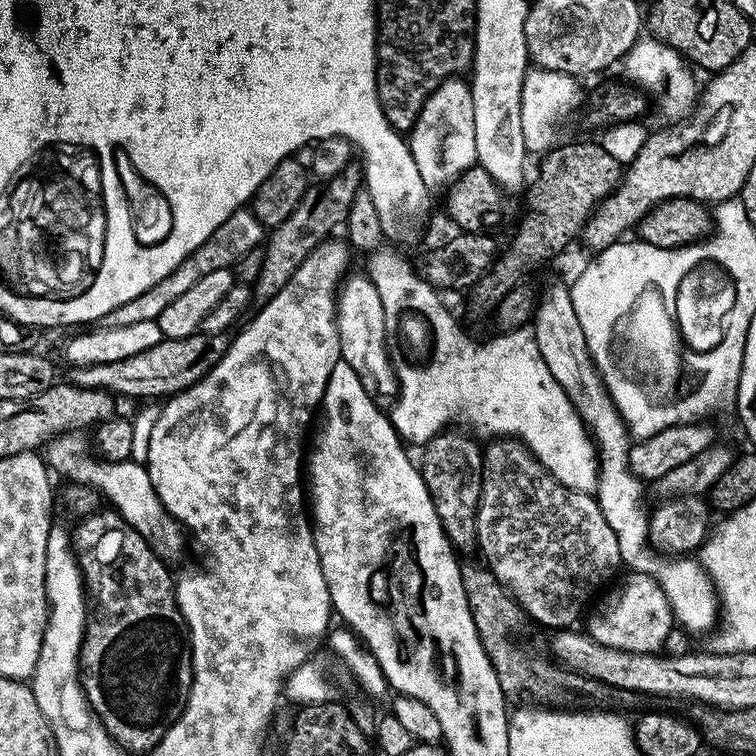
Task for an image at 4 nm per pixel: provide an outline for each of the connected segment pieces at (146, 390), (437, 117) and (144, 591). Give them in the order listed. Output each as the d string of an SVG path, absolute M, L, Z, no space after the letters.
M202 331L181 340L162 339L150 346L150 350L130 354L130 358L122 358L118 362L73 367L70 380L80 388L100 388L104 392L111 392L116 398L133 396L136 400L144 400L140 402L152 402L155 396L177 396L182 390L194 386L222 359L229 343L229 337L225 334L211 336Z
M453 78L440 84L438 90L426 98L407 141L408 149L414 154L418 174L422 174L422 182L426 182L428 191L433 194L451 189L462 173L477 167L474 150L474 98L469 81Z
M93 510L87 513L81 519L84 521L77 526L76 532L74 528L71 533L72 546L76 550L76 560L80 564L80 574L84 578L84 587L87 595L94 601L94 611L91 613L87 628L84 629L84 641L80 647L80 684L84 688L92 711L125 753L144 752L144 754L148 754L151 753L154 746L158 746L158 742L164 737L165 730L180 717L180 711L183 710L184 703L188 700L188 691L192 685L192 647L188 641L188 627L176 605L174 576L173 573L168 573L169 565L160 559L158 553L146 542L146 538L142 538L142 534L138 534L138 530L127 524L119 514L112 510L100 511Z

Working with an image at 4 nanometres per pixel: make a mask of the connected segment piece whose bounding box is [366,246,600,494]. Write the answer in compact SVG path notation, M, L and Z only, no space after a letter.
M381 247L369 255L370 262L366 270L382 301L387 340L395 341L394 338L399 332L402 335L401 344L408 349L400 350L396 344L389 347L389 355L398 379L398 394L390 408L390 419L401 440L409 445L419 445L420 436L437 436L445 426L451 425L448 423L455 416L460 416L462 423L469 424L464 426L471 429L477 437L519 440L562 486L575 492L595 493L600 477L596 445L574 410L566 390L558 386L554 374L550 374L550 366L542 362L542 353L538 350L538 342L531 327L497 335L497 340L490 340L486 344L475 344L468 340L467 334L460 329L459 322L452 317L451 310L440 301L441 293L432 284L426 283L423 276L416 271L415 265L411 265L398 254L397 249L387 248L389 247Z

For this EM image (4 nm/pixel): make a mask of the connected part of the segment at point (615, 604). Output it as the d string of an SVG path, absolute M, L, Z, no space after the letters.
M632 572L624 581L622 580L612 586L617 588L609 587L608 596L601 595L600 605L598 600L595 607L587 613L586 634L594 642L610 646L614 650L659 653L674 626L672 607L662 586L658 586L655 578L645 576L643 572Z

